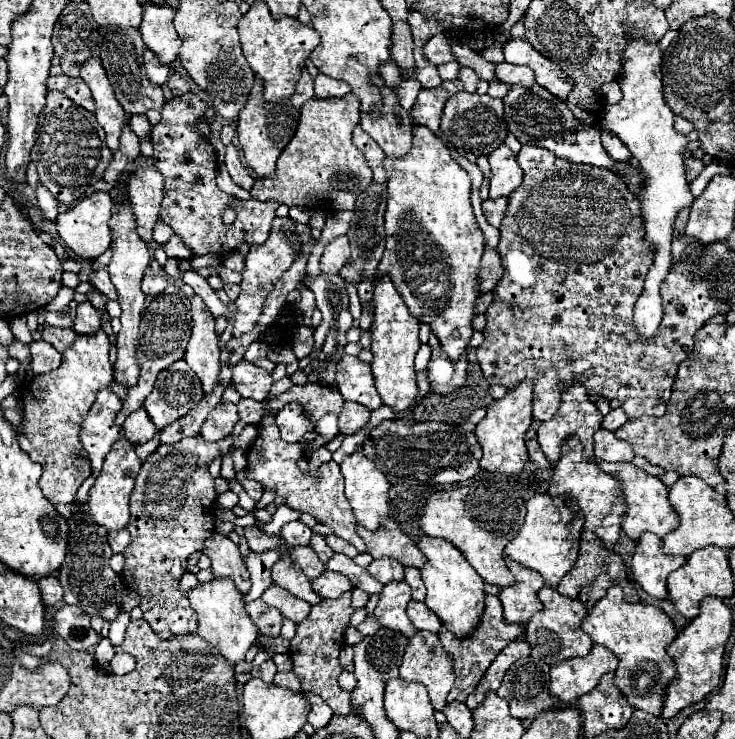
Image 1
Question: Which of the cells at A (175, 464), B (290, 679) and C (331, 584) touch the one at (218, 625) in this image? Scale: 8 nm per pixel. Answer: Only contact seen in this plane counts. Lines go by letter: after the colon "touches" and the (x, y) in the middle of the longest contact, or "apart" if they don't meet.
A: touches (193, 611)
B: apart
C: apart

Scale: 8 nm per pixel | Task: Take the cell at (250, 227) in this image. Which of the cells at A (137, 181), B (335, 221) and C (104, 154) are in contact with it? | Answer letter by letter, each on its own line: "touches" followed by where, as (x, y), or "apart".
A: touches (163, 188)
B: apart
C: apart

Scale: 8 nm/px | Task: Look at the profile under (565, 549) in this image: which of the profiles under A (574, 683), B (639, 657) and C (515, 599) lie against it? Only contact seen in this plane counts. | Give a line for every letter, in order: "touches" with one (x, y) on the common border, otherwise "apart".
A: apart
B: apart
C: touches (526, 567)

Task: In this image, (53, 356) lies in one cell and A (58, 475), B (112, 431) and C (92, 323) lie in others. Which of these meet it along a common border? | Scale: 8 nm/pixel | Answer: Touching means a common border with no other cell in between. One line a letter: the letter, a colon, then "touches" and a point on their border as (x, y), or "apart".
A: touches (52, 369)
B: apart
C: apart

